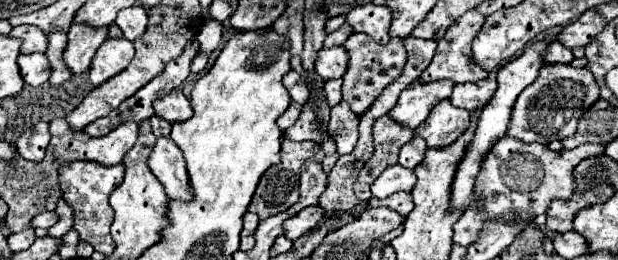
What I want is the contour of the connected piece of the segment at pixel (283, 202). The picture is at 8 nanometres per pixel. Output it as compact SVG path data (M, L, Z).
M284 140L282 142L282 162L278 166L268 168L266 174L260 178L258 188L256 188L254 196L252 196L252 202L250 202L248 210L258 214L260 220L266 220L266 218L270 218L274 214L280 214L280 212L288 210L298 200L300 166L308 158L322 158L322 148L316 142L290 142L290 140Z

